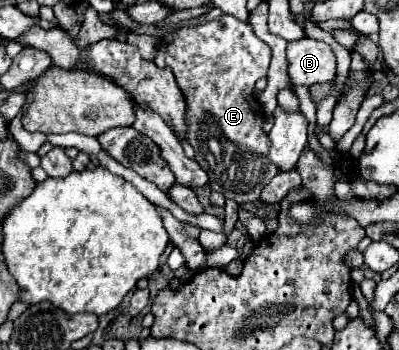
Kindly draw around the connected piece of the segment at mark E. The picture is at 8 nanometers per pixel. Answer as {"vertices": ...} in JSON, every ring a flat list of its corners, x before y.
{"vertices":[[221,16,221,18,211,20,211,22,205,22,205,24,201,24,201,26,181,28,181,30,177,30,177,32,165,36,165,38,161,40,159,52,157,52,157,56,155,56,153,62,155,62,159,68,169,66,169,68,173,70,173,74,175,74,175,80,177,80,179,88,185,92,185,100,187,100,187,106,189,106,189,108,187,108,187,126,189,126,189,130,187,130,187,142,195,148,195,154,197,154,195,160,197,160,199,166,207,172,211,190,221,192,227,200,235,200,235,202,241,204,241,206,243,206,243,204,249,204,249,202,255,202,255,200,259,198,263,186,269,184,269,180,279,172,277,166,273,166,273,162,269,162,269,140,267,140,267,134,263,132,263,116,265,116,265,114,263,114,263,106,257,102,257,98,253,98,253,86,255,86,255,82,257,82,259,78,265,78,265,76,267,76,269,62,271,62,271,48,269,48,263,40,259,40,259,38,255,36,255,32,253,32,253,28,251,28,249,24,245,24,245,22,241,22,241,20,233,18,233,16]]}

